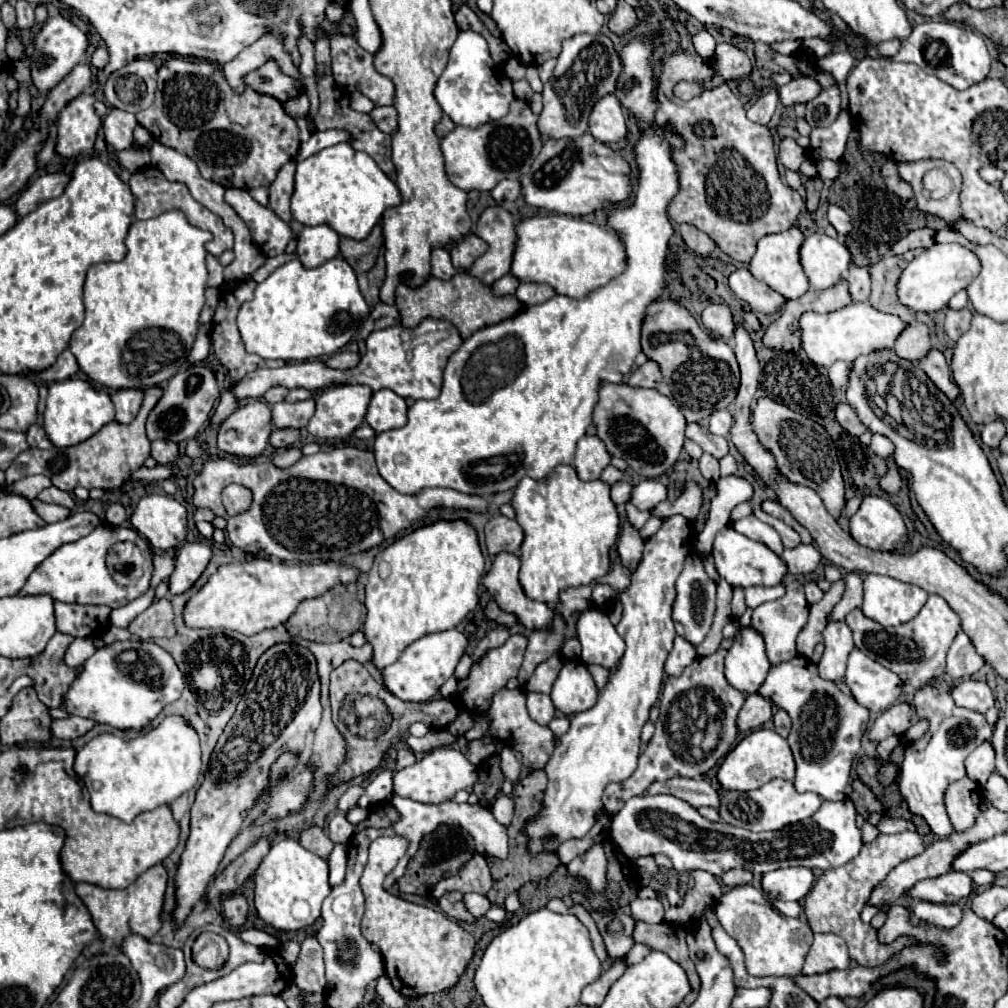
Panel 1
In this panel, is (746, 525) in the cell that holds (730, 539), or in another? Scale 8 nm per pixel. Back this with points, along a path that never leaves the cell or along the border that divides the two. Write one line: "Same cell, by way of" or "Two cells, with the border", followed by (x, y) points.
Two cells, with the border (730, 524), (737, 533), (745, 535), (745, 537), (753, 539), (753, 541), (764, 543), (771, 551), (781, 556)

